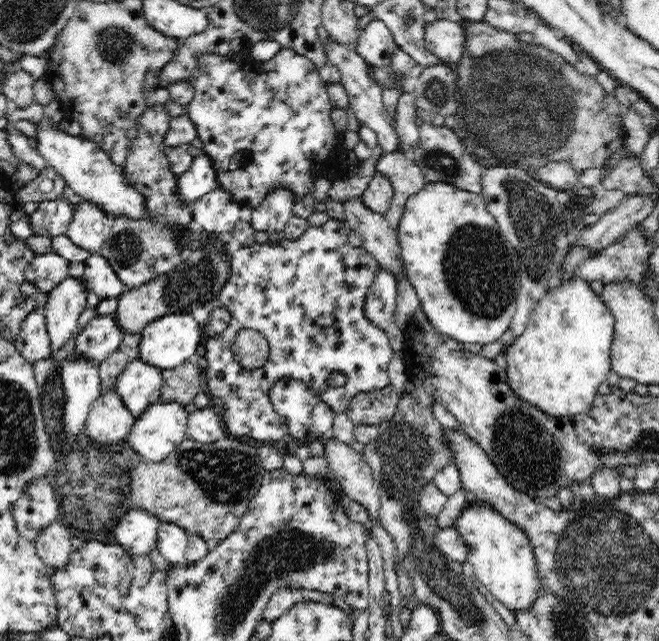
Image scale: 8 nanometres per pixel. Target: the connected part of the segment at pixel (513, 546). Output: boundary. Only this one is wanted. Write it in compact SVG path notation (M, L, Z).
M486 501L466 502L453 527L468 546L467 561L481 584L509 610L529 609L541 591L535 553L528 535Z

